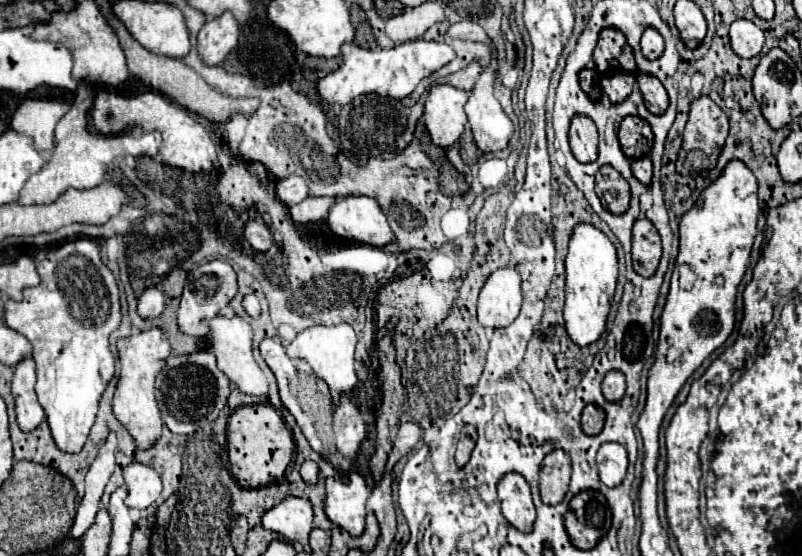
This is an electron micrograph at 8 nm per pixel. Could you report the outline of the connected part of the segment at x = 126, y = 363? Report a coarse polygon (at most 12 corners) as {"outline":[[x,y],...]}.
{"outline":[[161,329],[117,341],[113,413],[149,449],[161,437],[155,377],[171,347]]}

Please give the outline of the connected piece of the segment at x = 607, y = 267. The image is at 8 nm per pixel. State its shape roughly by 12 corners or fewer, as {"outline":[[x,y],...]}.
{"outline":[[577,223],[565,257],[565,327],[587,347],[605,331],[617,251]]}

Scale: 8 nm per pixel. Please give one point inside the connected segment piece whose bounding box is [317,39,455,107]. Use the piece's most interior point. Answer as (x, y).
(395, 72)

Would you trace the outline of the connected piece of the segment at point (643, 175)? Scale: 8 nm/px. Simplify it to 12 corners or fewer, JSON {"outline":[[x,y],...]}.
{"outline":[[651,159],[631,161],[631,171],[643,185],[651,185]]}

